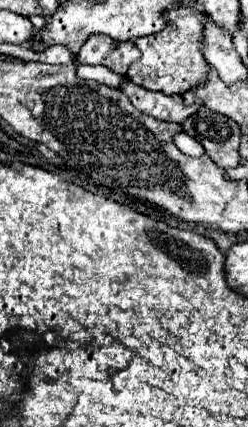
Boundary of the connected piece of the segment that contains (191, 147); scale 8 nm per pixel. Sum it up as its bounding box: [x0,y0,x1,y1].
[175,133,205,157]

